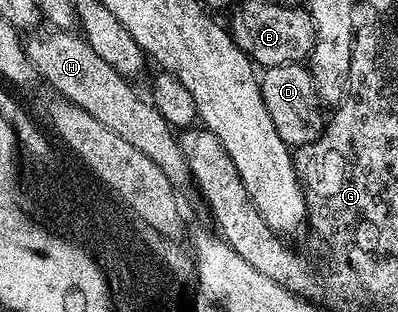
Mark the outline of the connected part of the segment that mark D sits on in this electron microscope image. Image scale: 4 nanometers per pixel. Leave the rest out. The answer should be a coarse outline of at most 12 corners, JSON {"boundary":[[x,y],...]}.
{"boundary":[[304,62],[264,68],[259,82],[275,133],[314,143],[327,115]]}

